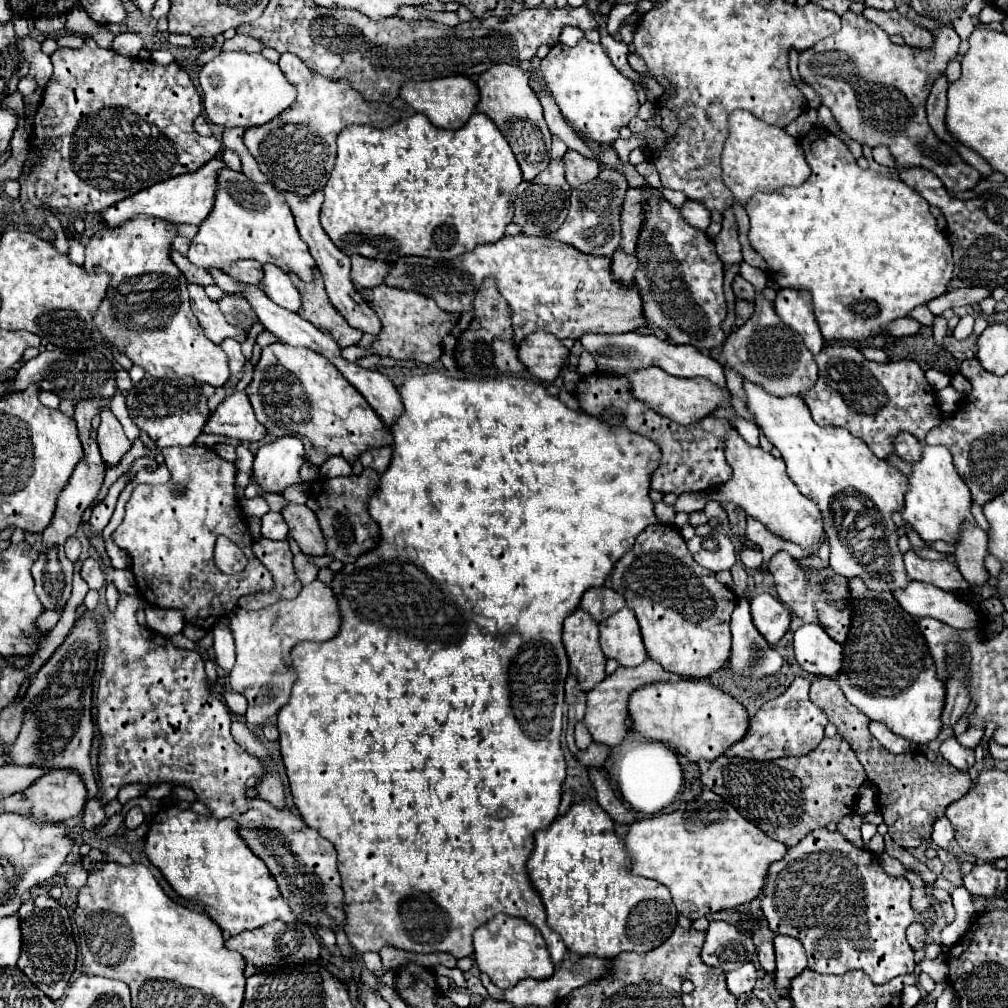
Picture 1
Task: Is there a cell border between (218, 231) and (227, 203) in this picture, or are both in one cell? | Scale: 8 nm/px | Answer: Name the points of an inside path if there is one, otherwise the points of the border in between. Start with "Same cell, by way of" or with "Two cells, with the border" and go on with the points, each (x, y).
Same cell, by way of (220, 217)

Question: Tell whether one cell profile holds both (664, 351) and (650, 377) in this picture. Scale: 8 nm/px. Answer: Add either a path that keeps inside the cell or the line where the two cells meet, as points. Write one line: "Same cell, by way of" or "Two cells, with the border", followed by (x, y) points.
Two cells, with the border (624, 375), (631, 370), (638, 370), (653, 365), (662, 368), (671, 376), (688, 379), (701, 377), (718, 386), (718, 389), (726, 389)

